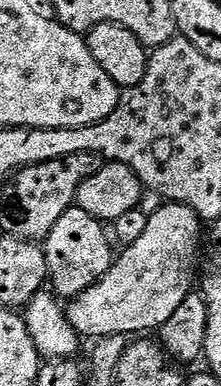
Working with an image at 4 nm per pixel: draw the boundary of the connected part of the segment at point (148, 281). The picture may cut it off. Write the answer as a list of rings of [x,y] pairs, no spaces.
[[[172,202],[164,203],[160,205],[161,208],[156,211],[153,210],[149,215],[149,220],[146,230],[143,230],[143,235],[138,239],[137,242],[128,245],[121,253],[114,259],[112,267],[109,268],[109,272],[103,276],[97,283],[93,283],[87,290],[83,292],[80,296],[74,297],[66,307],[66,312],[68,314],[69,321],[75,330],[80,333],[83,338],[91,340],[98,340],[107,336],[135,336],[138,334],[143,334],[145,330],[156,331],[160,329],[161,326],[165,325],[167,319],[171,318],[171,315],[175,314],[179,306],[182,305],[182,302],[185,297],[189,296],[193,290],[195,284],[195,275],[199,266],[199,255],[201,249],[199,250],[199,242],[203,240],[203,228],[201,232],[201,227],[203,227],[200,216],[187,207],[185,204],[174,204]]]

